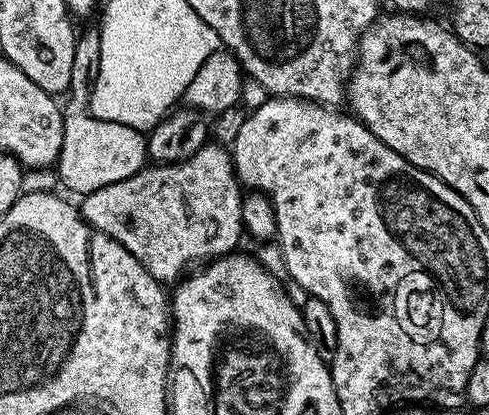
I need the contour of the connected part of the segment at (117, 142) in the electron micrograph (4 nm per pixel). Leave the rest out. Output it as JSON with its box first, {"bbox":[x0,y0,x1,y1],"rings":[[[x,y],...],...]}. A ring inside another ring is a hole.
{"bbox":[56,113,147,196],"rings":[[[89,113],[72,116],[70,122],[62,122],[62,147],[58,153],[56,173],[59,183],[67,186],[77,196],[96,192],[108,184],[128,180],[147,165],[145,137],[136,136],[131,126],[104,124],[102,119]]]}

